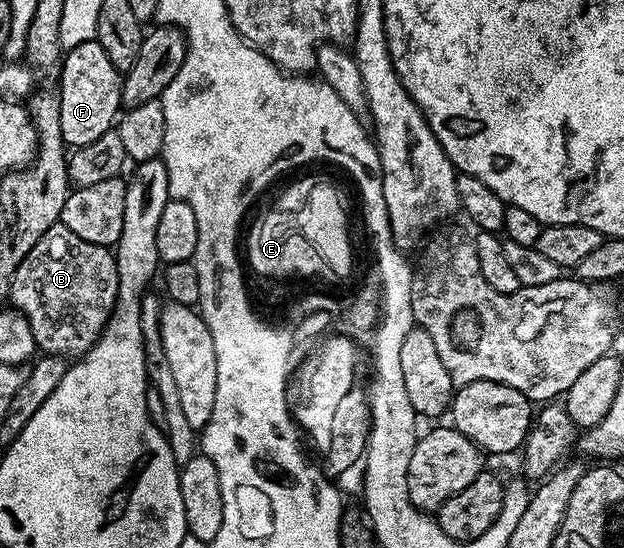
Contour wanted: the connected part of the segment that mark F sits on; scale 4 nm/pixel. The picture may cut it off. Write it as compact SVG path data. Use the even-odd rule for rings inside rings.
M97 39L80 42L80 46L63 55L56 91L60 98L62 141L67 146L71 149L88 146L88 142L96 142L100 134L115 127L122 108L122 77L123 73L112 66L112 58L104 54L104 46L100 46Z

